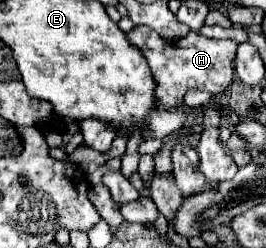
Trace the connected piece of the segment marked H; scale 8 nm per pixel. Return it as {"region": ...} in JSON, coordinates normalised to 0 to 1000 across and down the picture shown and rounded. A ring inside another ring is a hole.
{"region":[[[545,101],[500,109],[500,125],[477,133],[477,157],[508,190],[523,190],[530,214],[545,222],[545,238],[575,286],[575,310],[590,327],[590,399],[605,407],[605,423],[620,440],[680,423],[703,359],[748,359],[748,367],[778,367],[778,375],[808,383],[808,375],[846,367],[883,310],[876,246],[883,246],[891,165],[868,165],[868,157],[816,165],[816,157],[786,157],[741,125],[711,125],[703,149],[688,149],[665,173],[665,190],[650,190],[650,181],[620,173],[613,157],[598,157],[590,141],[575,141],[568,117],[553,117]]]}

